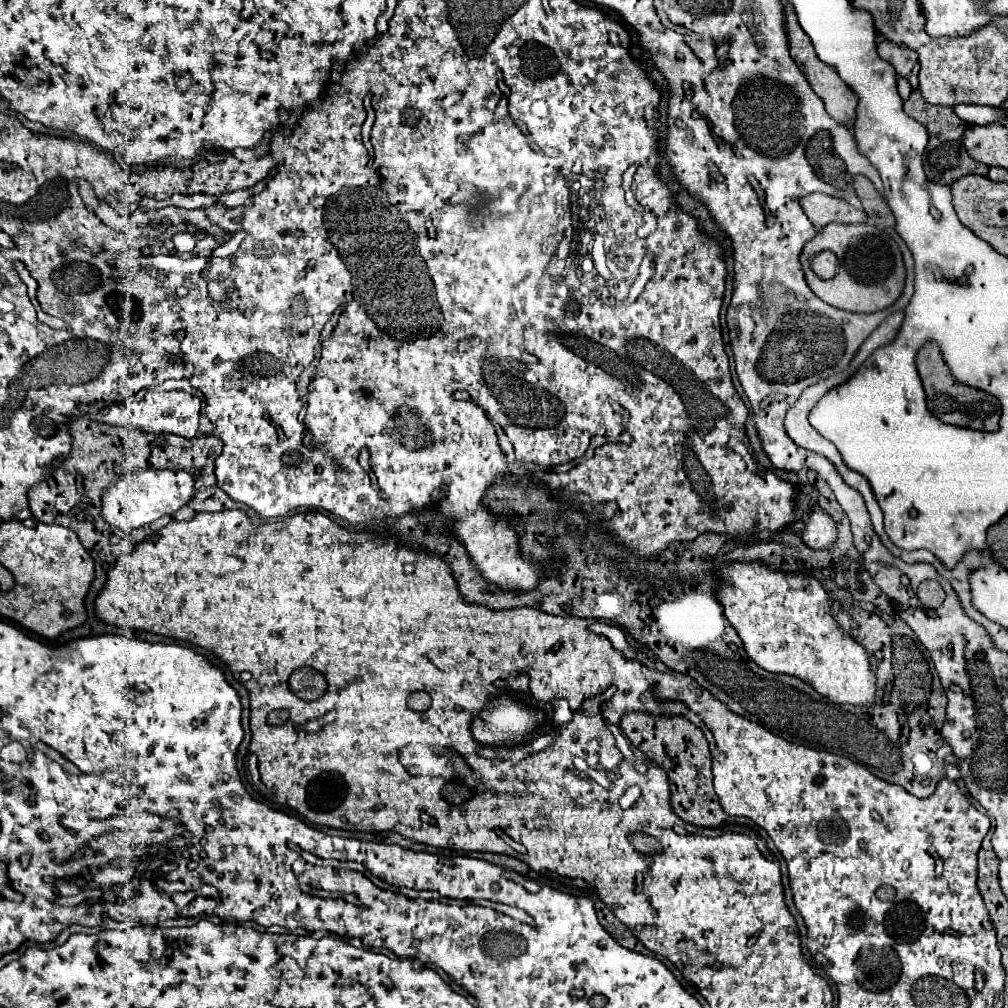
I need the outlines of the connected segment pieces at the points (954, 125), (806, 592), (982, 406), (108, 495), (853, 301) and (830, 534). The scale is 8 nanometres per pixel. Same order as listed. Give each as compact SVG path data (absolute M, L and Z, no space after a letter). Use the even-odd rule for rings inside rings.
M914 90L910 94L910 98L904 102L904 112L914 118L916 122L920 122L926 130L928 130L928 146L926 146L926 152L924 152L924 170L926 170L926 178L936 182L936 184L942 184L942 186L950 186L954 184L956 180L960 180L962 176L966 174L980 174L980 176L986 176L988 174L988 166L982 164L982 162L976 162L968 156L968 152L964 150L962 146L962 134L964 134L964 122L954 114L952 108L948 106L932 106L928 102L924 102L920 90Z
M730 562L726 566L720 566L714 574L722 578L720 586L716 588L716 598L720 598L720 604L724 606L724 616L738 632L746 648L746 654L760 668L774 674L796 676L806 684L818 682L820 688L824 686L822 694L830 702L846 702L852 706L874 706L876 676L870 668L868 654L862 648L862 644L858 644L852 636L848 636L832 618L828 592L822 588L822 584L816 578L810 576L810 584L804 588L792 588L780 570L768 568L762 562Z
M934 342L924 344L918 350L916 366L918 366L920 378L922 378L922 384L924 384L928 410L930 410L930 414L934 414L934 418L938 418L938 420L942 420L946 424L960 426L960 428L970 428L970 430L996 432L1000 428L1000 424L998 424L1000 422L1000 402L998 402L998 398L984 392L984 390L960 384L952 376L948 364L944 362L938 344L934 344Z
M136 470L132 474L120 476L114 484L104 490L100 514L104 520L122 530L134 530L144 524L150 524L166 514L174 514L186 506L188 492L194 494L194 478L190 474L168 474L156 470Z
M832 222L828 226L824 226L818 232L818 236L814 236L812 240L808 240L804 244L802 254L800 254L800 264L802 264L802 272L804 272L804 278L806 278L806 284L810 286L810 290L820 300L824 300L826 304L836 306L840 310L866 312L866 314L878 312L878 310L884 310L890 304L894 304L896 298L904 290L906 270L904 270L902 254L898 250L896 242L884 230L872 228L870 224ZM822 250L832 250L838 256L838 272L830 280L822 280L810 270L812 256L816 256Z
M816 504L802 530L802 542L814 550L830 550L838 538L836 522Z

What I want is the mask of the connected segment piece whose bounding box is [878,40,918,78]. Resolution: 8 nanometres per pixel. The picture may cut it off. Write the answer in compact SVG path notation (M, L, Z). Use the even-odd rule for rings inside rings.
M882 40L878 44L878 54L880 54L880 58L884 58L886 62L890 62L896 68L898 76L904 76L904 78L910 74L910 70L918 62L918 54L914 50L902 48L902 46L892 44L888 40Z

